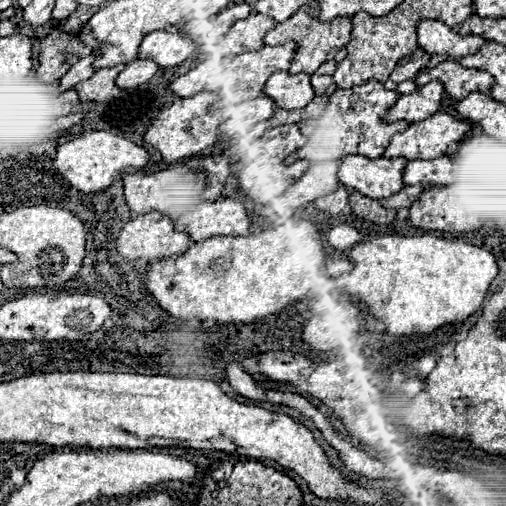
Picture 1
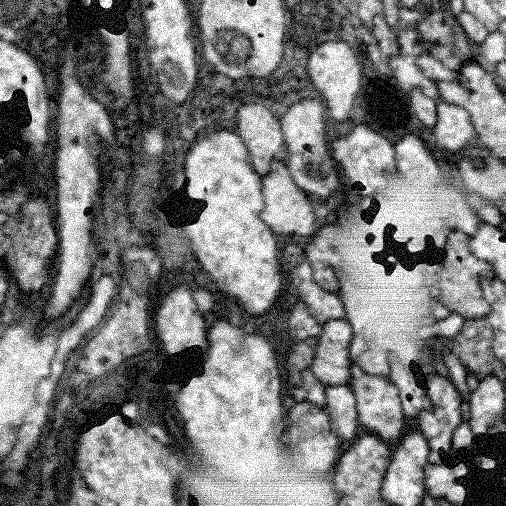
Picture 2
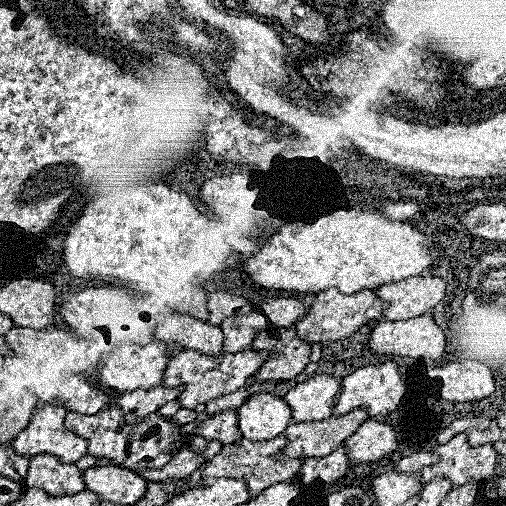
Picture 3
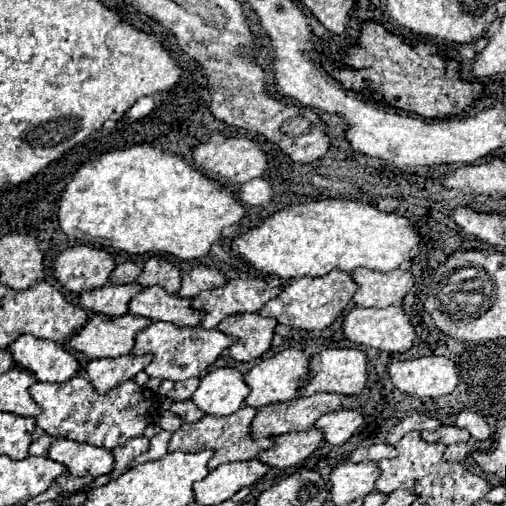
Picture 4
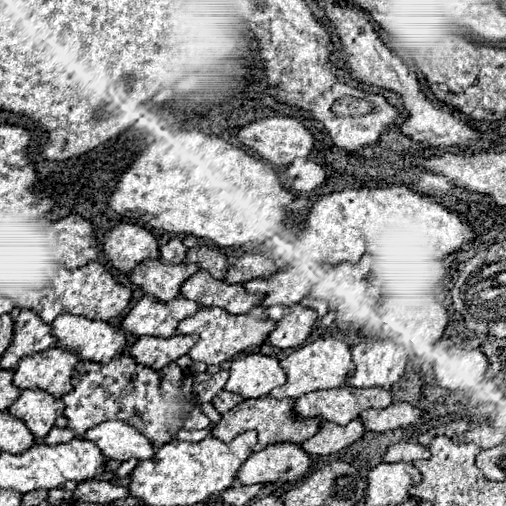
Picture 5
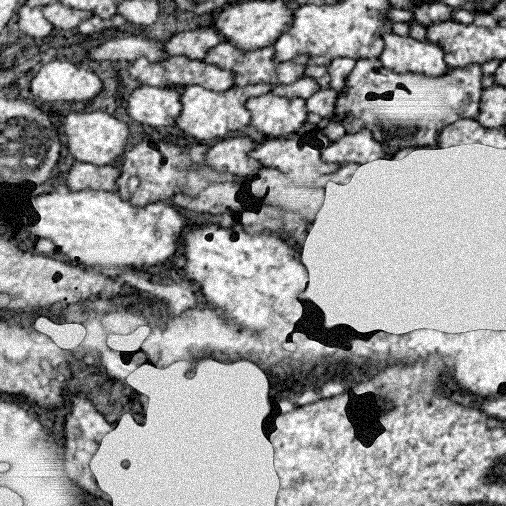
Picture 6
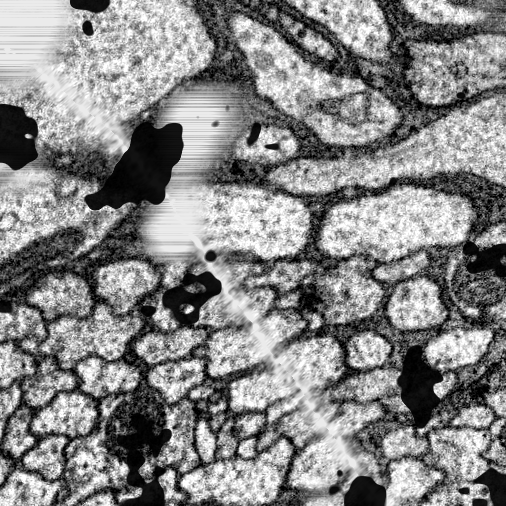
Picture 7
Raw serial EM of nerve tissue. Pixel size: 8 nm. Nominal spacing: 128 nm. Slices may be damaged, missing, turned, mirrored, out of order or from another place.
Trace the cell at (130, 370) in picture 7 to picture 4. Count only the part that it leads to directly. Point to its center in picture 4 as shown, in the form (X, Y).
(45, 359)

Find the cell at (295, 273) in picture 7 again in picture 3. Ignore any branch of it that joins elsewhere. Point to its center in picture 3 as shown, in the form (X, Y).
(280, 313)

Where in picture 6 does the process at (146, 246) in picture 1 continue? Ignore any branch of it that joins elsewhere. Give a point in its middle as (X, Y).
(83, 175)

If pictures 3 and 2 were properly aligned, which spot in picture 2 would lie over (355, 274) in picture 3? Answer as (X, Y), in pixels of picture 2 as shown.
(246, 187)

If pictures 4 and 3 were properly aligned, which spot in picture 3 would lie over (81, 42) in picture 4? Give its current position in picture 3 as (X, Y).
(91, 82)

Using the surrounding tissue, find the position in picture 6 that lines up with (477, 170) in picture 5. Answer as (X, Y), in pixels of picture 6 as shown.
(24, 274)

